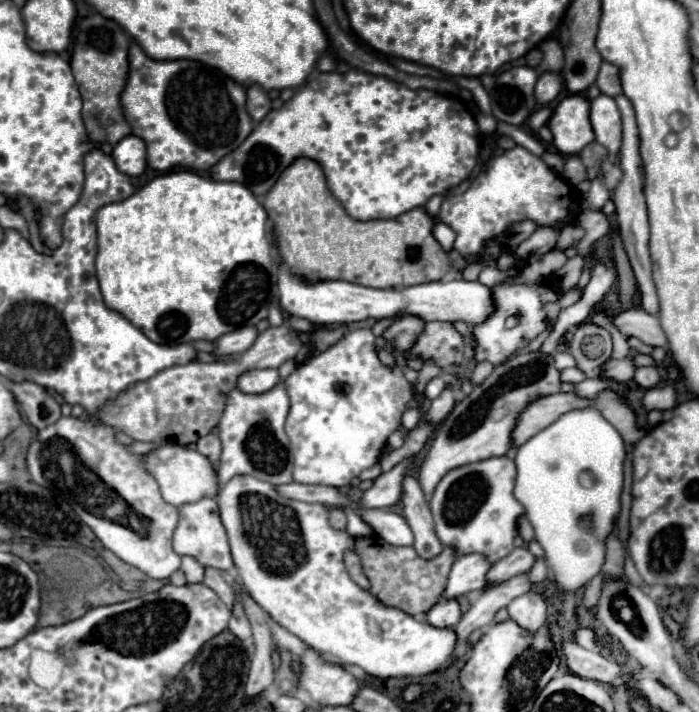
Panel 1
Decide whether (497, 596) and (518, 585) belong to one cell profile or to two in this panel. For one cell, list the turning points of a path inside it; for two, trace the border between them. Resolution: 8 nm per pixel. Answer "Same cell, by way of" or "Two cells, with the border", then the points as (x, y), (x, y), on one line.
Same cell, by way of (506, 590)

